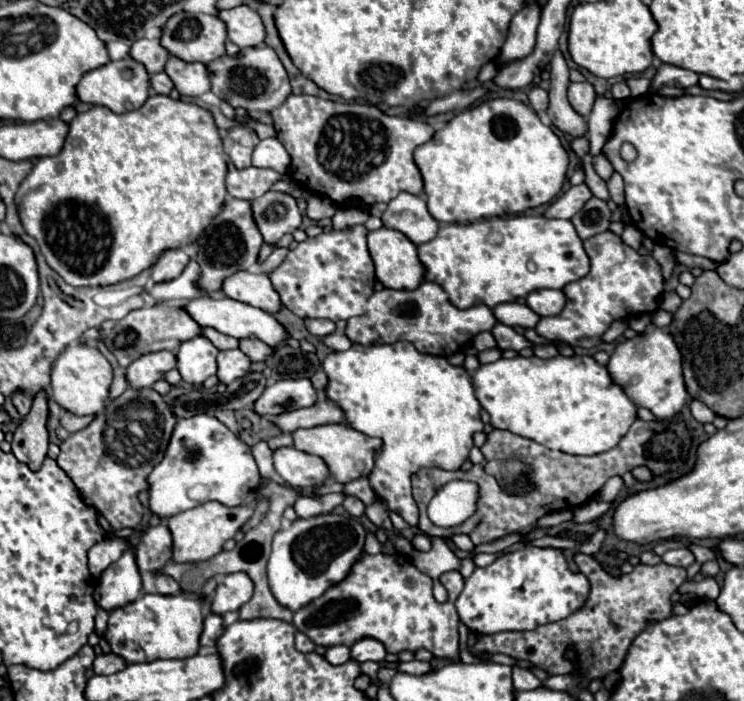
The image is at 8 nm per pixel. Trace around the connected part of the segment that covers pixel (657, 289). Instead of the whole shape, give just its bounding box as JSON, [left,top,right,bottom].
[534,230,664,348]

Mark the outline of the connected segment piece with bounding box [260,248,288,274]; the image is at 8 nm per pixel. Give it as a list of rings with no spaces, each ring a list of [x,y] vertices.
[[[274,248],[274,252],[268,256],[268,260],[260,266],[260,270],[262,272],[266,272],[266,274],[270,274],[272,270],[276,270],[282,262],[284,262],[284,256],[288,254],[288,248]]]

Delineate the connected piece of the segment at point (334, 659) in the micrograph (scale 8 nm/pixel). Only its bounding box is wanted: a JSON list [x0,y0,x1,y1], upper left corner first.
[326,646,350,666]

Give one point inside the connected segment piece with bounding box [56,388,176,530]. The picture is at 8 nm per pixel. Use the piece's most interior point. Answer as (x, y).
(109, 460)

